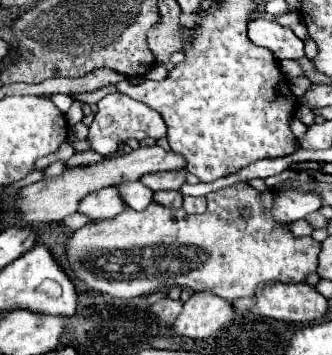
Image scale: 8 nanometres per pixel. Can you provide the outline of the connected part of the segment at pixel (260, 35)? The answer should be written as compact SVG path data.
M254 19L248 29L248 37L260 45L270 49L280 61L282 59L302 59L304 57L304 45L302 39L298 39L288 27L282 27L268 19Z

